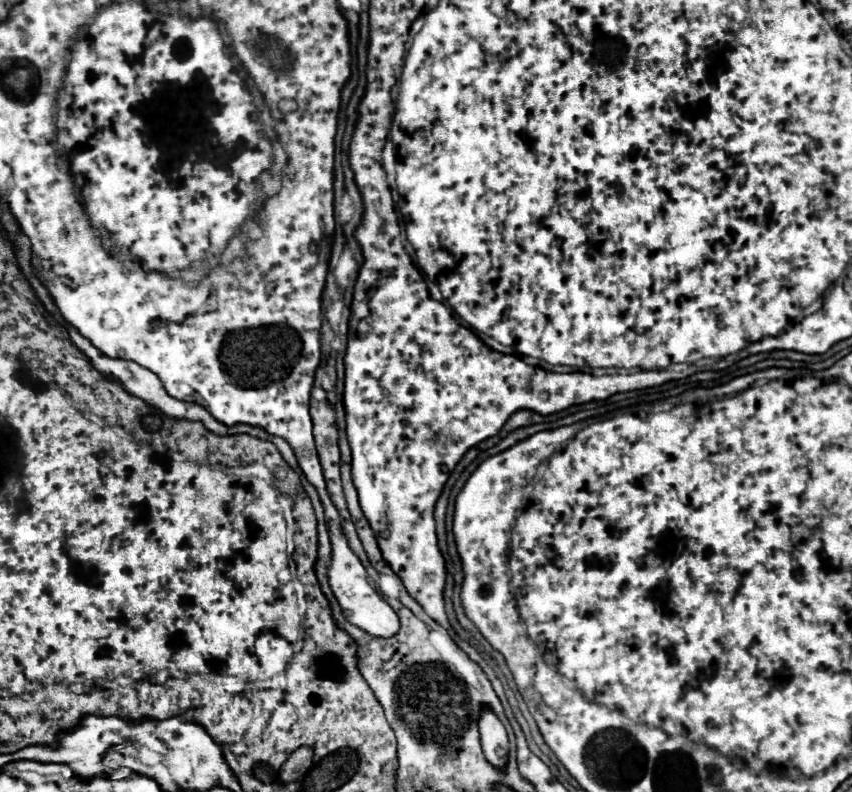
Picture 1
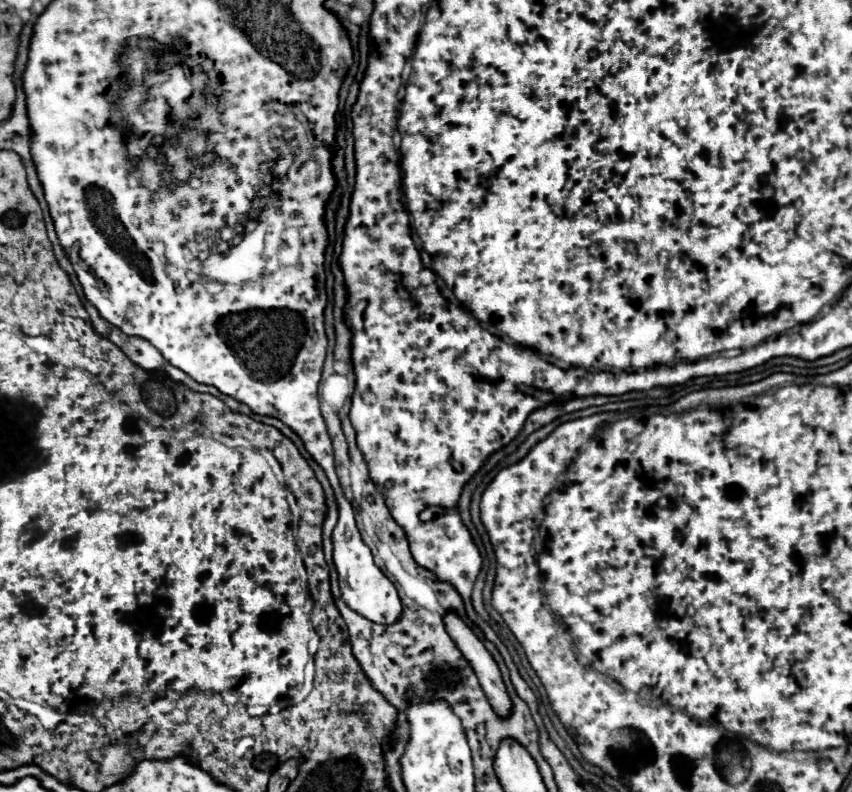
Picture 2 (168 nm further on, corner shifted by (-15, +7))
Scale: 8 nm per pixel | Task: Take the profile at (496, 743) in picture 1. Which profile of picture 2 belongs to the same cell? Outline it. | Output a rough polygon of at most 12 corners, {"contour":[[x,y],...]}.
{"contour":[[456,611],[446,631],[472,665],[492,709],[506,717],[512,701],[496,661]]}

